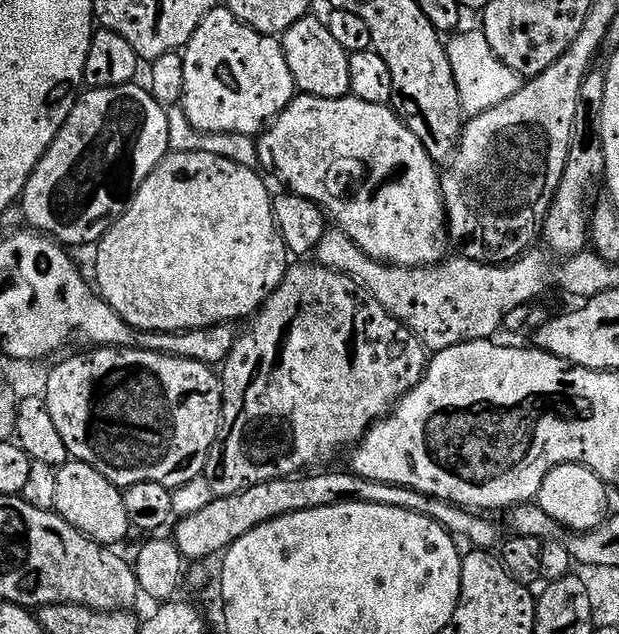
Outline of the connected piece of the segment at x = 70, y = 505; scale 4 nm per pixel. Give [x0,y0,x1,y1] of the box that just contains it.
[53,459,131,546]

